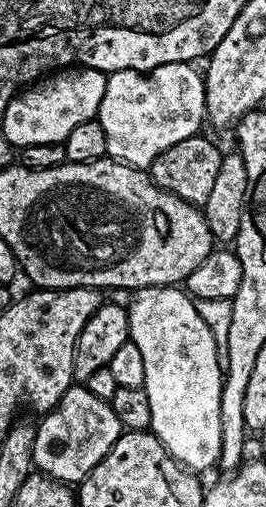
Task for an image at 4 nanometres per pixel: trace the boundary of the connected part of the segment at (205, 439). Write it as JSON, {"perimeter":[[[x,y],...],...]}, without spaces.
{"perimeter":[[[182,287],[140,288],[132,295],[127,317],[131,327],[129,339],[145,358],[145,382],[142,390],[149,398],[150,431],[167,447],[173,459],[184,468],[203,474],[206,468],[215,468],[221,454],[221,390],[224,365],[205,318],[197,314],[195,300]]]}

